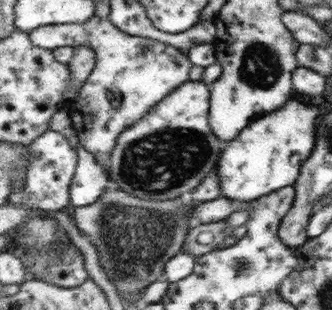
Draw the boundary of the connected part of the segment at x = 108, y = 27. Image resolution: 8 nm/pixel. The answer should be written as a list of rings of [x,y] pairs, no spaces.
[[[92,17],[88,23],[48,25],[29,33],[34,45],[44,49],[88,44],[97,53],[97,64],[82,87],[80,96],[68,106],[81,145],[94,154],[111,177],[110,157],[118,138],[129,126],[146,117],[176,89],[190,80],[194,64],[186,51],[167,43],[124,33],[110,19]]]

